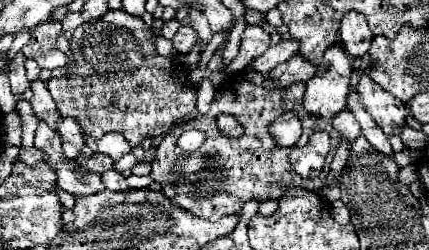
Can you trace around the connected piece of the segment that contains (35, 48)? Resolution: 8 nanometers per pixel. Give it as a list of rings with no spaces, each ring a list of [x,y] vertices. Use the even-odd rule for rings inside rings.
[[[49,19],[31,29],[31,39],[23,47],[23,55],[35,59],[43,69],[57,69],[67,63],[67,57],[57,49],[57,37],[61,35],[61,23]]]

